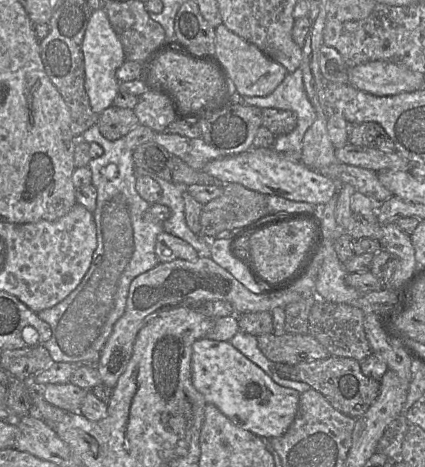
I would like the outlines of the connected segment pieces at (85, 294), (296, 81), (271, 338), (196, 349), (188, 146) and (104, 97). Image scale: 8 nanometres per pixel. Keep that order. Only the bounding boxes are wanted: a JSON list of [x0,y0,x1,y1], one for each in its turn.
[[37,123,164,365],[243,66,316,151],[257,334,330,366],[192,338,300,439],[153,132,231,170],[82,8,124,114]]

